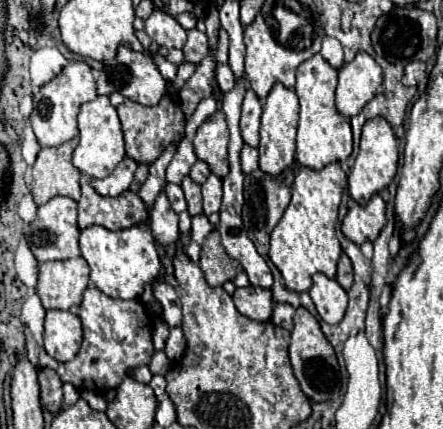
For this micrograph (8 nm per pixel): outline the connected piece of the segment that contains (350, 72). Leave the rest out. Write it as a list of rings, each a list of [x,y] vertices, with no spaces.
[[[358,51],[350,63],[338,69],[336,107],[344,117],[354,117],[360,109],[374,99],[382,85],[380,65],[364,51]]]

